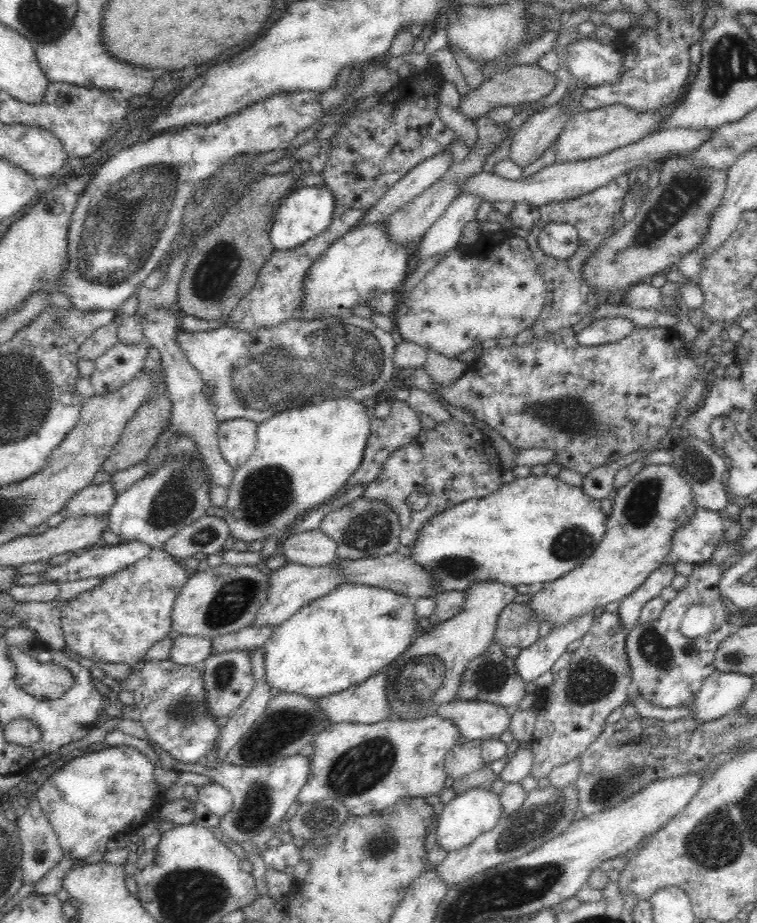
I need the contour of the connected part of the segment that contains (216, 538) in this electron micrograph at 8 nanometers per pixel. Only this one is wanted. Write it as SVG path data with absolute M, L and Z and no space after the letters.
M202 516L188 526L184 525L160 547L181 561L197 552L221 555L231 541L231 530L225 519Z

